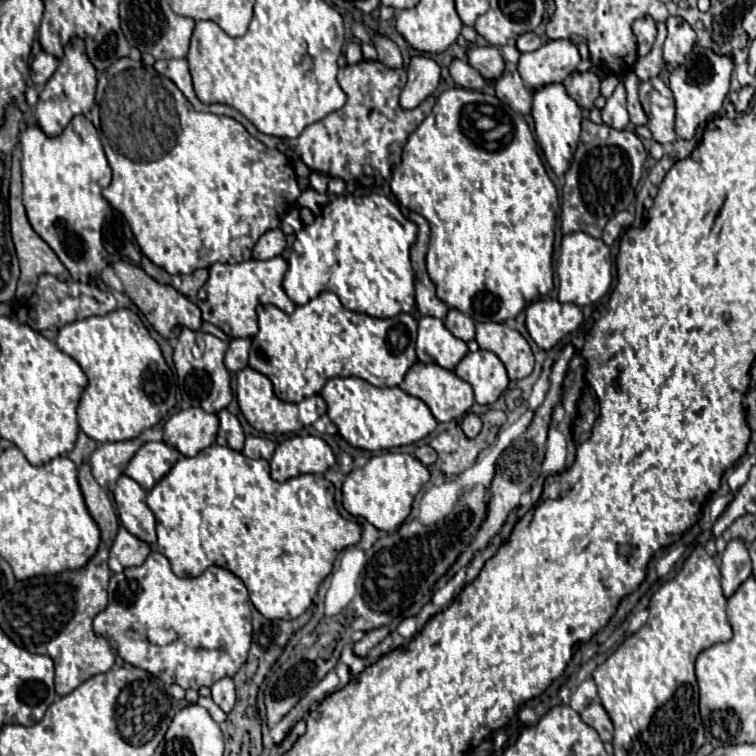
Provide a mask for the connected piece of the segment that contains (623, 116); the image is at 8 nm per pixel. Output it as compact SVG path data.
M618 76L618 86L610 98L606 98L606 106L602 108L602 120L608 126L614 126L618 130L628 126L628 110L626 110L626 88L622 84L622 76Z

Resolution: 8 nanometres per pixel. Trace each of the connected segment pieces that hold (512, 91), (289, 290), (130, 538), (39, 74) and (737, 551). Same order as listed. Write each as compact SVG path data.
M504 72L504 76L496 82L496 96L506 102L514 112L528 114L532 106L532 94L524 86L518 72Z
M376 192L342 194L322 208L312 226L296 232L288 272L284 276L284 290L294 304L306 304L320 292L334 292L342 306L354 312L364 312L374 318L392 318L414 308L414 270L410 264L410 248L416 242L418 226L410 222L398 204Z
M120 526L118 536L110 547L108 566L112 572L120 573L128 566L140 566L148 554L150 546Z
M38 52L30 64L30 72L32 72L30 78L36 86L44 86L50 80L50 76L56 72L56 68L58 68L58 60L54 56L46 52Z
M734 538L726 544L726 552L720 560L722 588L724 596L732 596L734 590L752 574L752 562L748 556L748 546L742 538Z

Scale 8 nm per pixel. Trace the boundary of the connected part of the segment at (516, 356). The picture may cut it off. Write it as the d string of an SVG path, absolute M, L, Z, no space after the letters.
M484 322L476 326L476 342L492 350L506 366L510 380L526 378L534 368L534 354L528 340L504 322Z

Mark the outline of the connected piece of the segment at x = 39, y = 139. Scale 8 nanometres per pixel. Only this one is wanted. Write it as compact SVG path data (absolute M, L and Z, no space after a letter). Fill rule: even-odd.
M74 116L64 132L56 138L48 138L38 126L26 128L20 136L22 146L22 184L24 184L24 208L34 232L56 252L60 262L68 268L70 276L78 282L92 282L100 276L102 268L110 264L110 258L102 244L102 224L108 212L108 202L102 190L112 180L112 170L104 156L102 142L94 124L86 116Z

